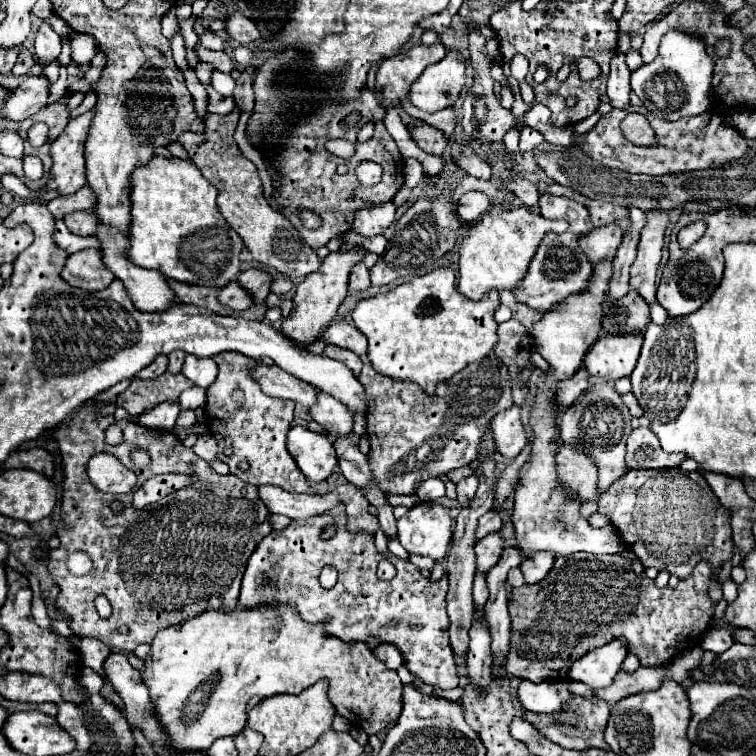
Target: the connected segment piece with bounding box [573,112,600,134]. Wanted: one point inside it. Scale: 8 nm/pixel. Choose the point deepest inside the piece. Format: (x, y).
(585, 125)

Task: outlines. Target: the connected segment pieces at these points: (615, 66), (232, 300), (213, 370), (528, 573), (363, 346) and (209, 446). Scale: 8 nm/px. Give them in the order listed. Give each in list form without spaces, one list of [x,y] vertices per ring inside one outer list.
[[[618,51],[610,61],[608,75],[608,97],[616,109],[630,107],[630,69],[626,65],[624,55]]]
[[[232,281],[232,283],[228,283],[226,287],[220,289],[218,301],[220,301],[222,307],[226,307],[230,311],[244,311],[252,305],[250,295],[246,295],[246,291],[242,291],[242,287],[238,287],[236,281]]]
[[[186,355],[182,373],[198,387],[208,389],[212,385],[212,381],[216,379],[218,367],[212,359],[204,359],[204,357],[196,357],[196,355]]]
[[[536,551],[530,557],[526,557],[520,565],[520,571],[524,573],[526,583],[538,583],[540,579],[546,577],[554,563],[554,553],[548,551]]]
[[[334,323],[320,337],[322,337],[324,343],[338,345],[342,349],[354,351],[356,355],[360,355],[360,359],[366,359],[366,355],[368,355],[368,341],[354,325]]]
[[[204,433],[204,435],[200,435],[200,439],[196,441],[196,445],[194,445],[192,449],[194,449],[194,453],[196,453],[200,459],[204,459],[204,461],[208,461],[208,463],[216,461],[218,443],[214,441],[214,437],[212,437],[210,433]]]

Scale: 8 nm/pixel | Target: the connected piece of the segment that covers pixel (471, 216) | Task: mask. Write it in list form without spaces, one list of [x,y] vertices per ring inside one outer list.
[[[470,191],[466,195],[460,197],[460,205],[458,205],[458,215],[470,223],[470,221],[476,221],[482,217],[482,213],[486,209],[490,209],[492,201],[488,195],[484,195],[482,191]]]

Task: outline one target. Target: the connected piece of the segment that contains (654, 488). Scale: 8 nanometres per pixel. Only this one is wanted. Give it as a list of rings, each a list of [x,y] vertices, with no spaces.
[[[678,467],[626,471],[626,475],[616,479],[610,489],[600,495],[598,513],[610,517],[610,523],[640,557],[644,567],[666,569],[680,579],[686,579],[700,561],[718,569],[734,555],[730,511],[720,505],[700,471],[682,471]]]

